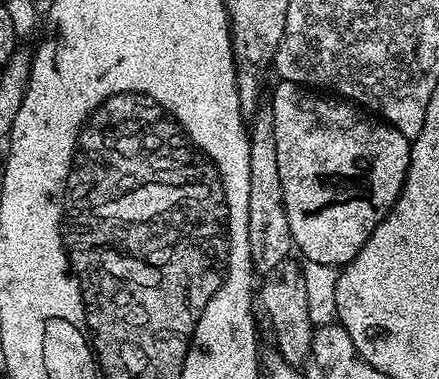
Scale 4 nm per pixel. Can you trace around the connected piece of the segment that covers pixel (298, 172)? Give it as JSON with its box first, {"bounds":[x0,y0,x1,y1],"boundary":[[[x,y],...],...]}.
{"bounds":[274,84,411,266],"boundary":[[[287,84],[284,89],[283,108],[274,109],[277,171],[281,174],[294,247],[304,261],[334,266],[348,264],[397,202],[409,170],[411,141],[390,124],[372,118],[342,98],[328,98],[302,84]]]}

